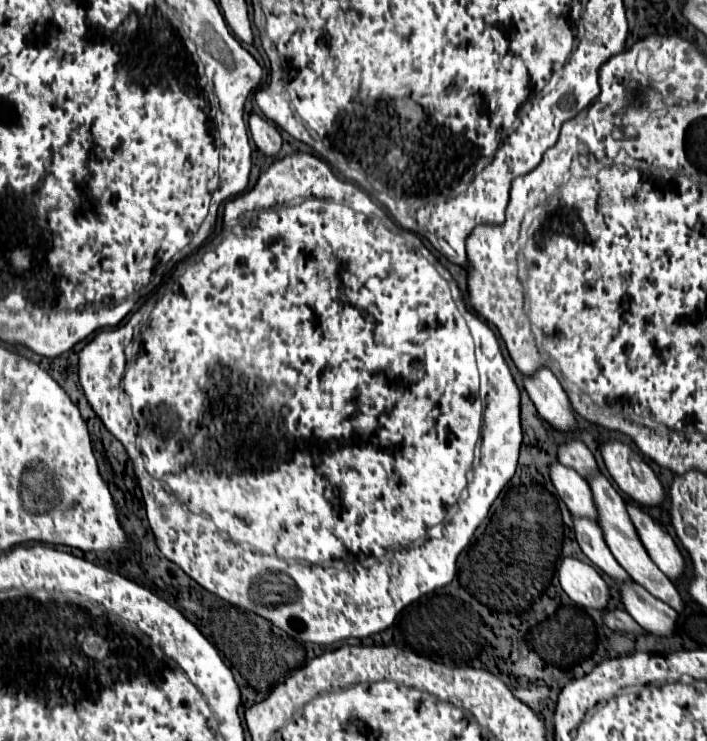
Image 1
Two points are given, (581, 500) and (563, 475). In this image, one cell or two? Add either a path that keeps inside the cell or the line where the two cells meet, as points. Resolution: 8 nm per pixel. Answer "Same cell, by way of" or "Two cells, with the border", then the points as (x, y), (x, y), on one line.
Same cell, by way of (571, 489)

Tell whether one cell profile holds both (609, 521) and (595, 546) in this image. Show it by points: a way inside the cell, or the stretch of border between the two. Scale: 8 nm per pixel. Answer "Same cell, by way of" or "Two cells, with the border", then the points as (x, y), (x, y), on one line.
Two cells, with the border (595, 518), (601, 527), (602, 537), (605, 539), (606, 545), (617, 559), (617, 562), (627, 571), (630, 579)

